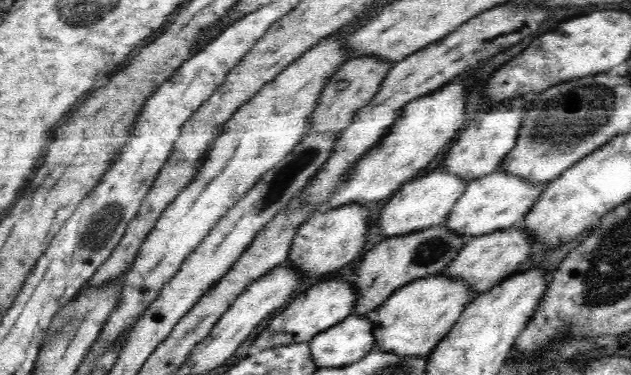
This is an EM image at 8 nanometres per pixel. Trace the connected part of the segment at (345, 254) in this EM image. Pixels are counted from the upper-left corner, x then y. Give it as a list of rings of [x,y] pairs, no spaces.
[[[360,204],[339,205],[326,213],[314,213],[300,225],[288,253],[288,266],[296,268],[302,276],[308,273],[328,273],[354,261],[368,241],[370,209]]]

